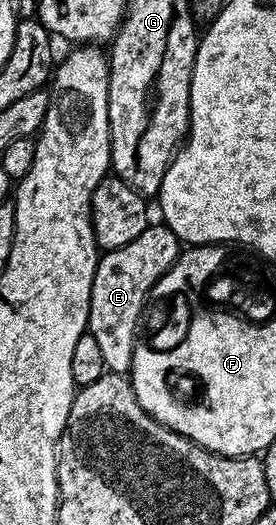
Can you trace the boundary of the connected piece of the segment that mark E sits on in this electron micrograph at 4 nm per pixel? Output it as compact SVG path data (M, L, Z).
M162 223L148 224L145 231L141 231L141 235L137 235L137 239L133 239L133 243L125 243L125 247L117 247L116 249L108 249L102 254L97 263L97 271L93 275L93 291L89 295L89 319L87 320L87 332L93 335L93 339L97 339L98 345L101 347L101 355L105 358L105 370L112 373L130 374L131 364L133 363L133 351L135 350L135 339L137 330L141 325L141 318L145 312L147 296L152 287L157 283L157 279L161 279L161 275L165 275L165 271L169 271L169 267L177 260L181 252L181 242L178 235Z

